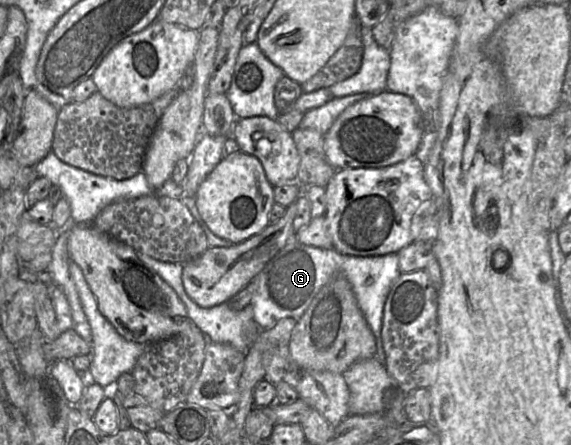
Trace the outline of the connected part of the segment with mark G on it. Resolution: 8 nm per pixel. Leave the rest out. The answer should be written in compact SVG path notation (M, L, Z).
M296 239L290 240L284 248L278 251L266 263L264 268L251 281L255 285L255 292L250 303L254 321L261 330L271 329L279 320L287 317L295 318L298 322L317 293L338 274L343 275L349 281L359 308L374 334L376 340L376 358L385 365L385 353L381 339L383 311L393 282L401 274L398 253L390 253L382 256L343 255L334 249L308 246L298 242Z

